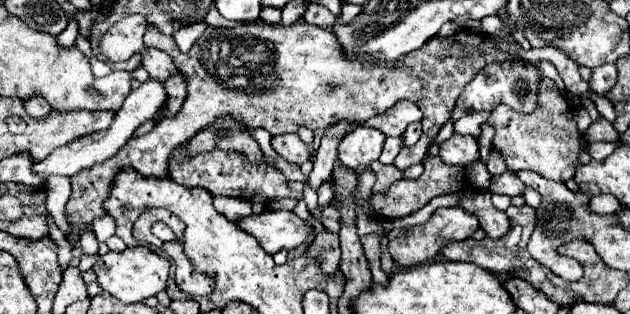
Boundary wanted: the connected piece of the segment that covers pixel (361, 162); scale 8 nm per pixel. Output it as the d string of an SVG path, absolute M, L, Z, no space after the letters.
M357 125L339 143L339 161L351 169L367 169L379 159L385 135L377 129Z

